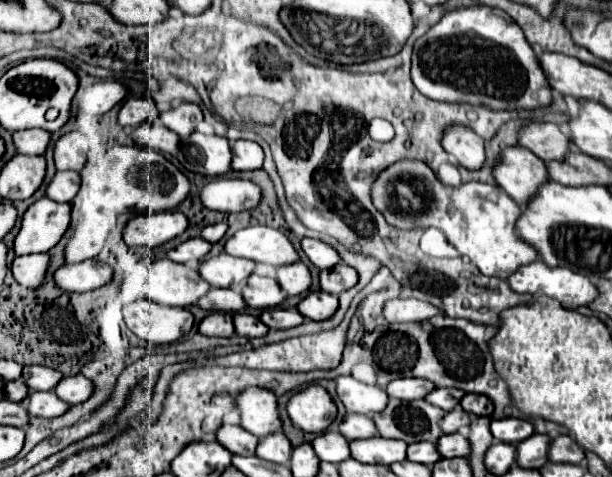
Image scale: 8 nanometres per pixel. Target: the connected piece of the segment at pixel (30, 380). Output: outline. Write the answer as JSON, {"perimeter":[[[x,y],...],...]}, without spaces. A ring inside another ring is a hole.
{"perimeter":[[[24,366],[22,378],[28,384],[30,392],[54,390],[58,386],[58,382],[62,380],[62,372],[52,370],[48,366]]]}

